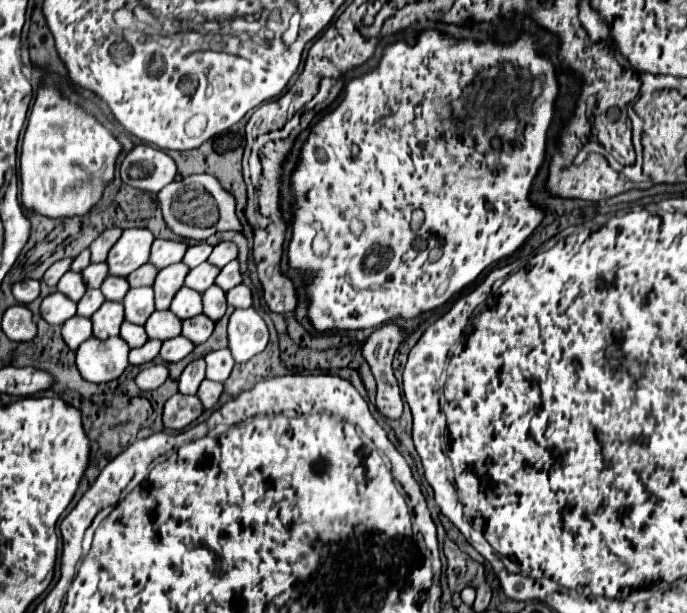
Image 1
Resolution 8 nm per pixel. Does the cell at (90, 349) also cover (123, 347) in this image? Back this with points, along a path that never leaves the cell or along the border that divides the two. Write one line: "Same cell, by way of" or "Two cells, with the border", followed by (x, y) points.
Same cell, by way of (106, 354)

